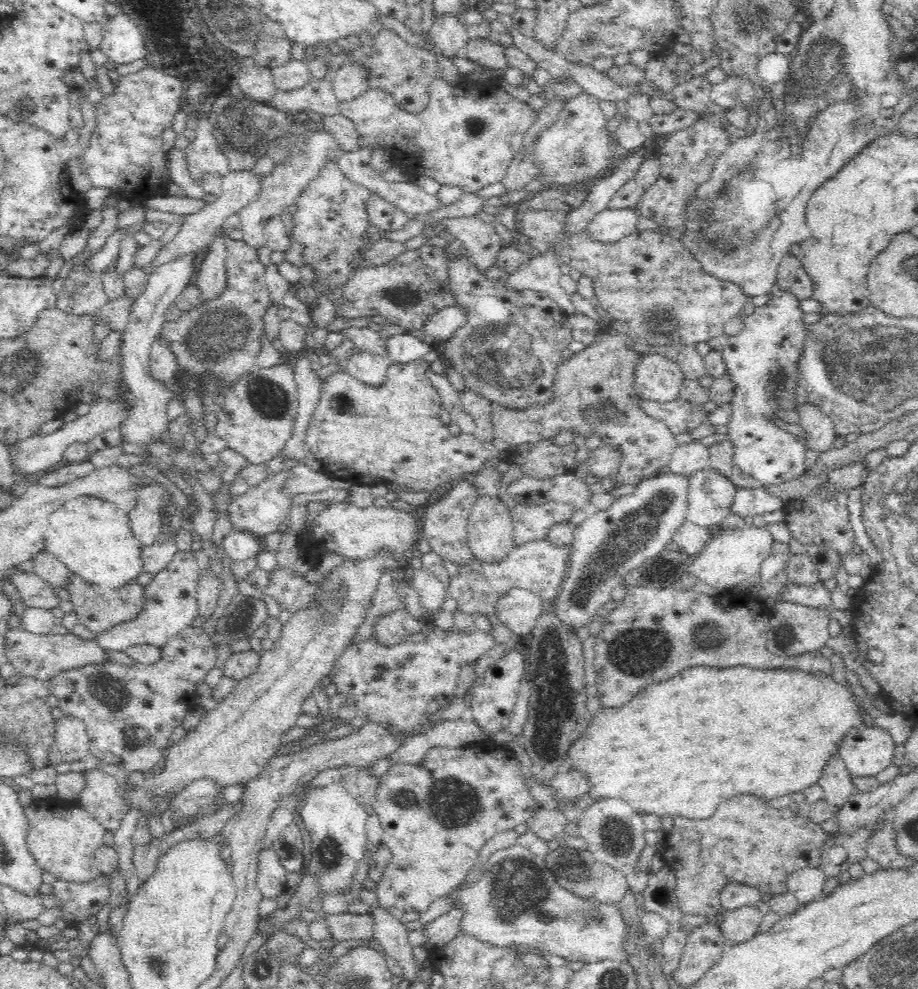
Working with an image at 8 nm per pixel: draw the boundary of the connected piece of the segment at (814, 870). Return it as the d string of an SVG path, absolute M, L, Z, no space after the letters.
M812 866L800 868L788 874L787 892L794 895L799 905L804 906L822 896L825 882L820 868Z

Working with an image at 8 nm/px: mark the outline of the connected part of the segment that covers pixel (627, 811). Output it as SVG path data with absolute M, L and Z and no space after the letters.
M608 798L593 802L586 810L581 812L577 825L579 835L586 842L586 850L594 857L596 862L610 866L626 877L629 888L639 891L646 886L649 874L640 866L640 852L646 846L646 824L643 814L632 808L632 805L620 798Z

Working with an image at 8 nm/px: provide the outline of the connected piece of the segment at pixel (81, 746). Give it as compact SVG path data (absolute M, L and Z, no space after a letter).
M65 716L57 722L56 743L50 750L52 767L60 762L85 760L91 754L87 727L79 720Z

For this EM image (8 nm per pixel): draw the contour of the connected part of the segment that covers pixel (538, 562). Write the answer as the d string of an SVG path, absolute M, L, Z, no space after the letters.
M544 539L515 545L499 561L480 560L470 557L460 561L454 576L445 584L447 598L456 600L458 611L476 615L494 614L496 600L510 588L530 590L540 601L551 601L560 592L569 547L554 548Z

